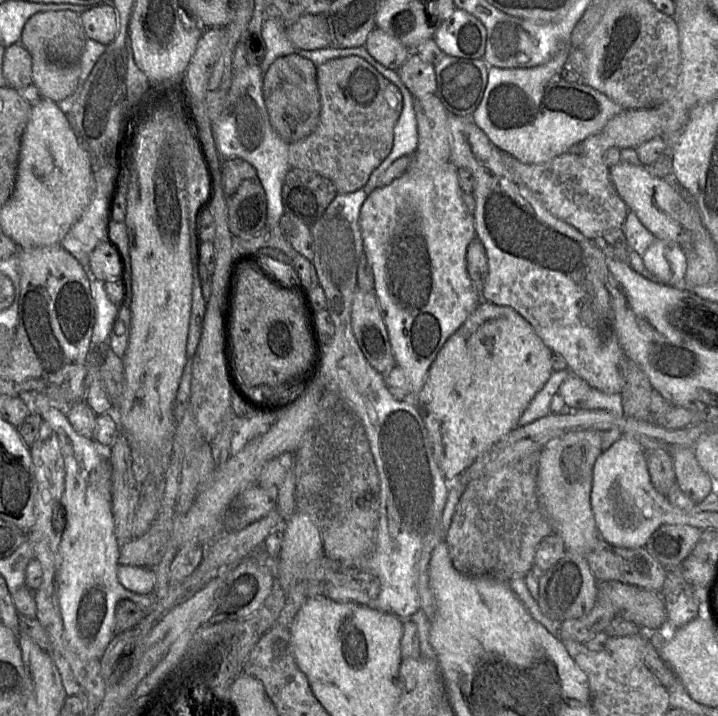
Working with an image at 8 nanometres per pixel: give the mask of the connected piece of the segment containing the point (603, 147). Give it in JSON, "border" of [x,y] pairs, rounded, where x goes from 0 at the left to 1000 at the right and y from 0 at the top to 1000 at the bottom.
{"border":[[[919,149],[905,152],[869,152],[852,163],[840,180],[827,189],[816,193],[811,201],[811,218],[818,230],[840,251],[850,253],[848,235],[840,226],[843,211],[851,205],[861,208],[886,208],[897,198],[922,190],[925,176],[925,162]]]}

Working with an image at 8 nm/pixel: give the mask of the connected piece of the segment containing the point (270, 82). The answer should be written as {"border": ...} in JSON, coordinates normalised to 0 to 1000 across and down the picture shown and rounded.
{"border":[[[403,75],[382,84],[365,110],[365,131],[375,170],[398,198],[408,200],[430,190],[446,165],[446,133],[442,119],[442,94],[415,75]]]}

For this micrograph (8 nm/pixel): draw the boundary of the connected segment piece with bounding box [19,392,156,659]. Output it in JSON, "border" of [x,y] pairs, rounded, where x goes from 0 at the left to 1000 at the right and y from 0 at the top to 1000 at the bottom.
{"border":[[[36,547],[29,549],[26,552],[29,557],[35,561],[38,568],[42,573],[42,577],[52,577],[54,578],[61,589],[65,589],[72,601],[78,605],[84,631],[88,637],[89,642],[89,684],[85,694],[85,704],[88,707],[88,712],[91,715],[91,735],[86,744],[85,754],[82,757],[82,820],[81,820],[81,842],[84,849],[84,856],[88,866],[88,877],[89,877],[89,890],[93,894],[95,899],[103,908],[103,911],[110,916],[111,920],[139,920],[156,894],[157,888],[162,884],[160,876],[160,852],[162,845],[166,839],[171,837],[180,837],[195,846],[195,849],[203,856],[209,855],[216,849],[216,839],[217,834],[214,828],[209,830],[189,830],[174,823],[164,810],[163,806],[163,796],[166,793],[166,777],[167,777],[167,764],[163,758],[163,753],[160,749],[160,733],[159,733],[159,723],[156,715],[156,649],[153,647],[155,638],[155,623],[142,623],[135,619],[130,612],[120,612],[117,609],[110,608],[96,591],[91,573],[84,570],[75,564],[72,564],[68,557],[58,549],[58,547]]]}

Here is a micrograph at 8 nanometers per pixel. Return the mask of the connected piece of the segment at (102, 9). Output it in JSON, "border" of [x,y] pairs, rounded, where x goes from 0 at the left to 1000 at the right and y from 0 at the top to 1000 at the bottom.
{"border":[[[155,4],[134,7],[111,20],[120,52],[152,63],[164,42],[164,18]]]}

